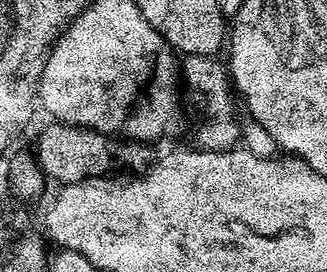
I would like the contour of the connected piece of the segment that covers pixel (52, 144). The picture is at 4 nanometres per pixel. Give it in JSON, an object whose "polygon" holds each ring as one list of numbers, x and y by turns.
{"polygon":[[50,122,38,136,36,159,42,167,42,173,51,181,58,180,59,185,78,184,81,180,92,179,93,176,147,172,156,159,156,152,150,148,153,147,149,143,105,136,94,128]]}

